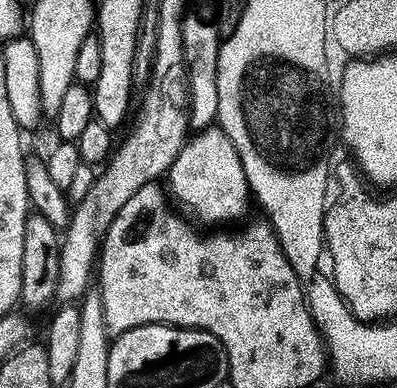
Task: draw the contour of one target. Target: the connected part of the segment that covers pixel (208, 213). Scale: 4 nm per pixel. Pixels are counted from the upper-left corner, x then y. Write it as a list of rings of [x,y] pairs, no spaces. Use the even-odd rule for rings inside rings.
[[[220,126],[194,131],[186,139],[175,162],[169,167],[168,180],[168,195],[178,209],[186,208],[181,210],[188,213],[198,225],[217,224],[220,220],[240,221],[240,216],[249,208],[249,200],[251,204],[249,183],[243,162],[239,158],[239,150],[235,150],[235,142],[227,138]]]

